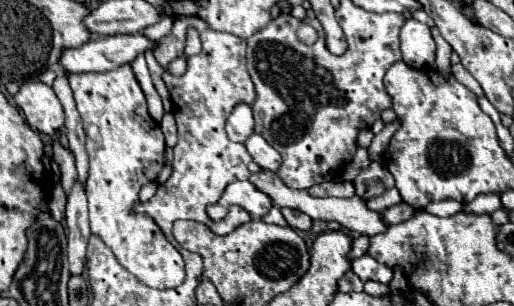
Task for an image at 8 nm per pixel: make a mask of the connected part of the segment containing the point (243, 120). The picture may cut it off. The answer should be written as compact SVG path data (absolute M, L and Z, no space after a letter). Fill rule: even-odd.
M239 102L231 116L227 118L225 132L231 142L245 142L249 134L253 134L253 114L251 106L245 102Z

